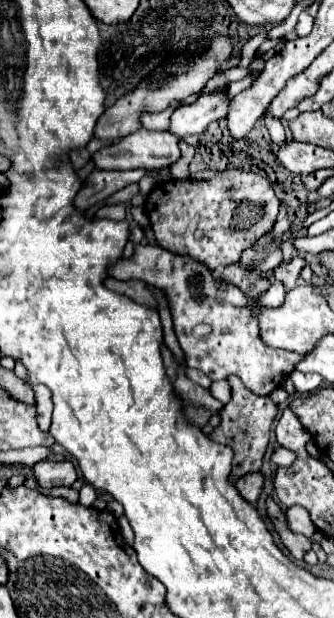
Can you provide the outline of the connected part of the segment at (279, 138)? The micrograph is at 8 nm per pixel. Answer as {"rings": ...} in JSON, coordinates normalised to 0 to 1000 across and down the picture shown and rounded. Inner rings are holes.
{"rings":[[[802,188],[802,191],[796,191],[796,204],[802,204],[802,214],[808,214],[808,220],[814,220],[814,230],[820,230],[826,236],[850,236],[850,233],[856,233],[856,217],[850,217],[850,207],[844,207],[838,194]]]}

